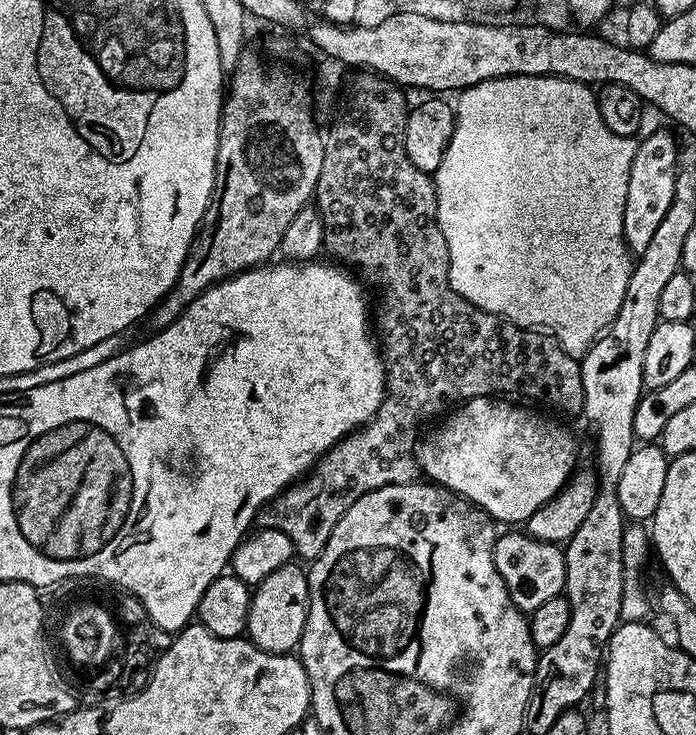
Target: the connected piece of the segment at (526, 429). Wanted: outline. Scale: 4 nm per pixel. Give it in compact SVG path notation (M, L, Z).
M475 396L473 400L463 401L455 410L449 411L433 432L425 436L423 433L414 449L416 462L431 483L448 488L477 504L493 521L505 520L508 526L519 525L516 524L519 520L520 523L527 522L539 508L564 489L578 468L575 438L558 421L551 420L556 418L543 414L548 415L508 398Z

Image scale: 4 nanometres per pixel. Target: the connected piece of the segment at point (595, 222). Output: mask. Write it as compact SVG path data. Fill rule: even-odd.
M507 76L478 82L463 89L454 100L456 121L452 137L446 146L446 154L434 173L436 221L440 224L448 247L450 287L476 308L492 312L495 316L503 316L505 320L518 324L521 328L543 330L551 334L561 348L577 358L583 357L589 346L618 314L634 263L633 253L628 251L628 243L624 240L622 218L626 214L626 202L630 199L628 183L632 180L632 159L637 159L638 144L633 137L619 136L610 131L602 122L596 97L597 93L589 85L579 84L564 76Z

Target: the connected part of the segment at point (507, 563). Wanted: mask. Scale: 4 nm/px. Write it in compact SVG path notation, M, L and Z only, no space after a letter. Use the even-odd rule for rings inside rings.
M524 530L504 531L501 531L496 537L494 566L498 570L502 582L506 582L506 590L513 602L520 607L521 612L531 614L550 598L563 593L566 578L564 548L558 544L542 542L538 538L528 535Z

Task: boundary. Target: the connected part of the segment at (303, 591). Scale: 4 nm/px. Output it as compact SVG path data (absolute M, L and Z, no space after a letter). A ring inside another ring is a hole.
M296 562L284 564L273 576L268 576L263 582L255 585L250 602L246 636L262 650L292 654L299 649L310 610L308 574L299 566L301 567Z

